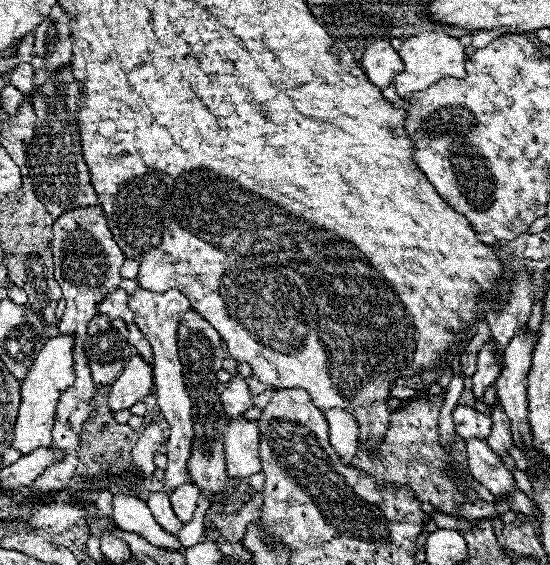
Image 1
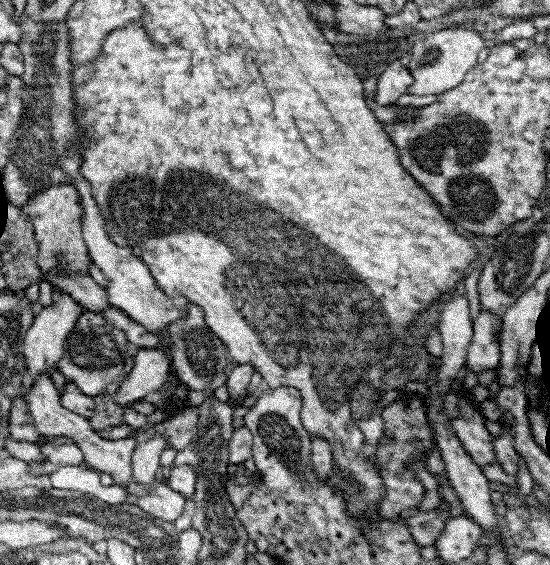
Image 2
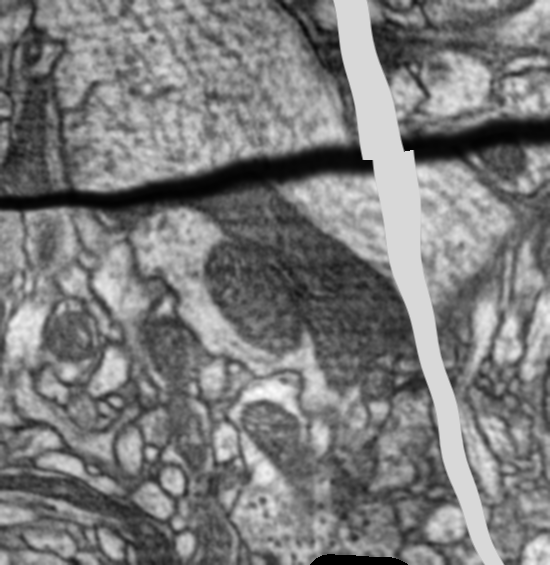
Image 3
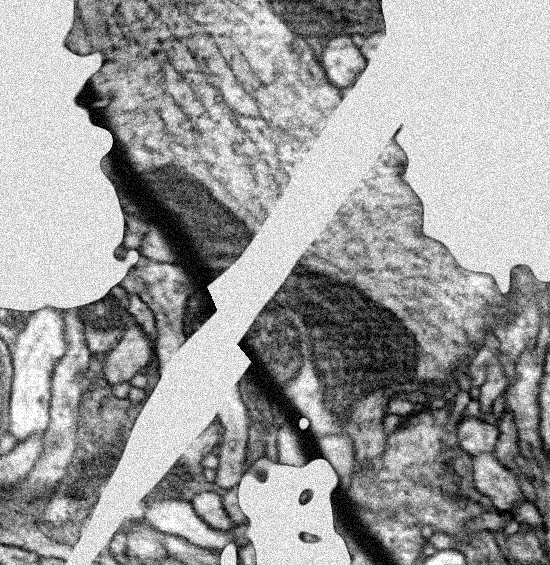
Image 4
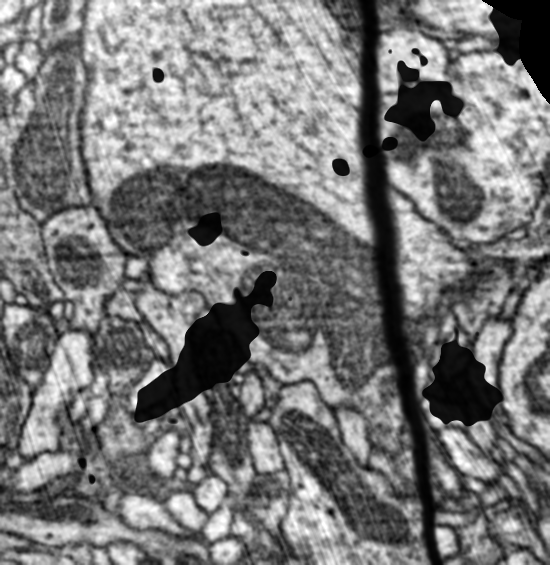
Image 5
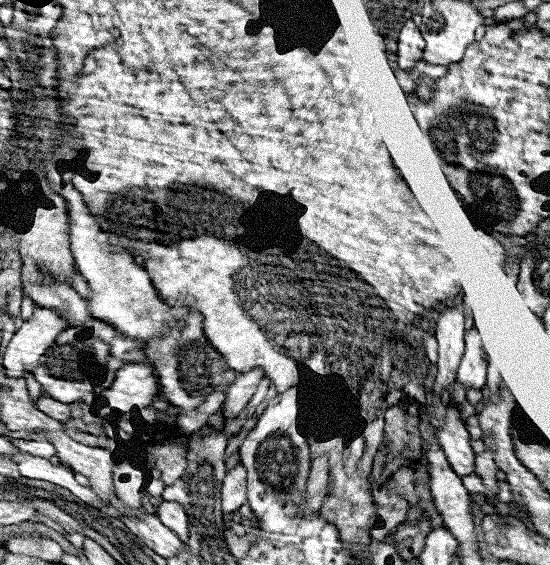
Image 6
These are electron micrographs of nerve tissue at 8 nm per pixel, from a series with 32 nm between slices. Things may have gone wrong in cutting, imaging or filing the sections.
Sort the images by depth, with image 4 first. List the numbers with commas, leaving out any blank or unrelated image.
4, 1, 5, 3, 2, 6

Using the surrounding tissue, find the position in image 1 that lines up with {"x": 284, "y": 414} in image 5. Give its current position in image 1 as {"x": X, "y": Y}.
{"x": 270, "y": 416}

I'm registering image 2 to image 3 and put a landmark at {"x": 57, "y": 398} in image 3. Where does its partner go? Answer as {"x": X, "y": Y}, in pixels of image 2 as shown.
{"x": 79, "y": 411}

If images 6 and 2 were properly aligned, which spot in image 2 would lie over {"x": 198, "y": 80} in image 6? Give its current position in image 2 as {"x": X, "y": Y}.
{"x": 229, "y": 65}

